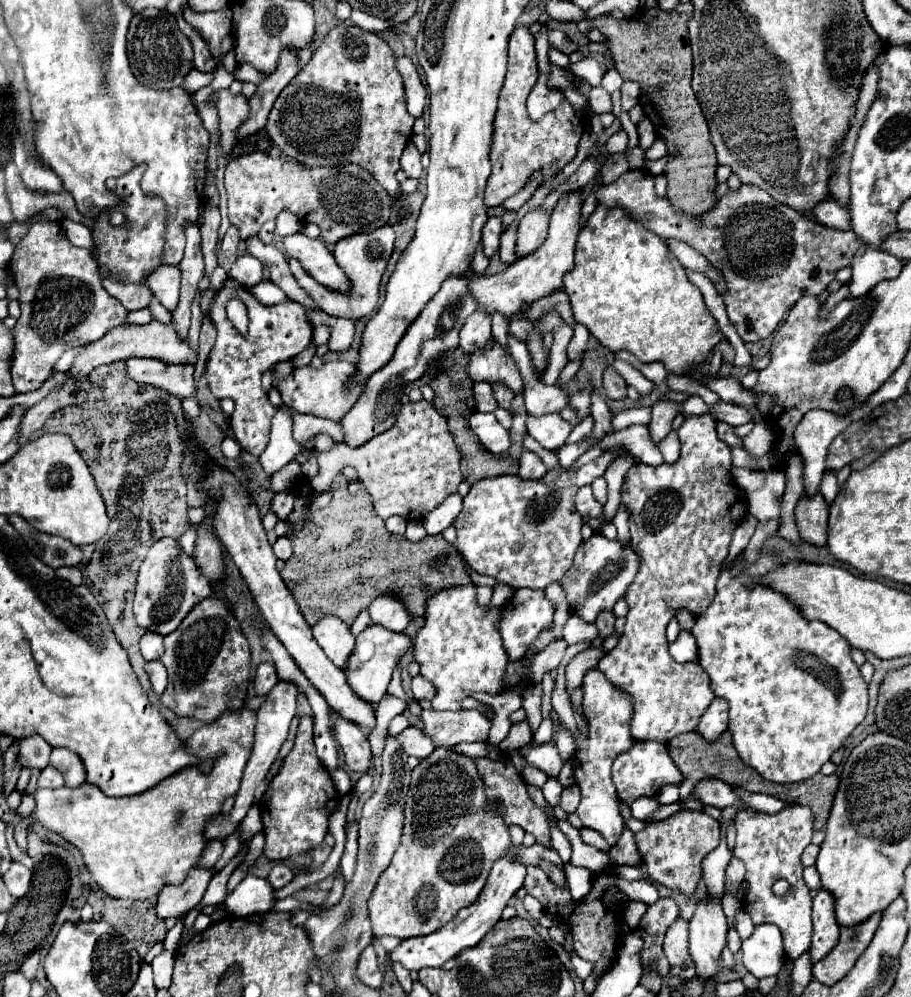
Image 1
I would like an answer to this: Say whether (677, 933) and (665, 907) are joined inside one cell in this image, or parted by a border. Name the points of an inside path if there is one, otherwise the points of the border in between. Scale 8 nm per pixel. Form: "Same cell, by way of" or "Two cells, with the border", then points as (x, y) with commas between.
Two cells, with the border (670, 975), (670, 965), (667, 961), (667, 958), (665, 957), (665, 954), (663, 953), (663, 943), (667, 929), (678, 919), (679, 916)

